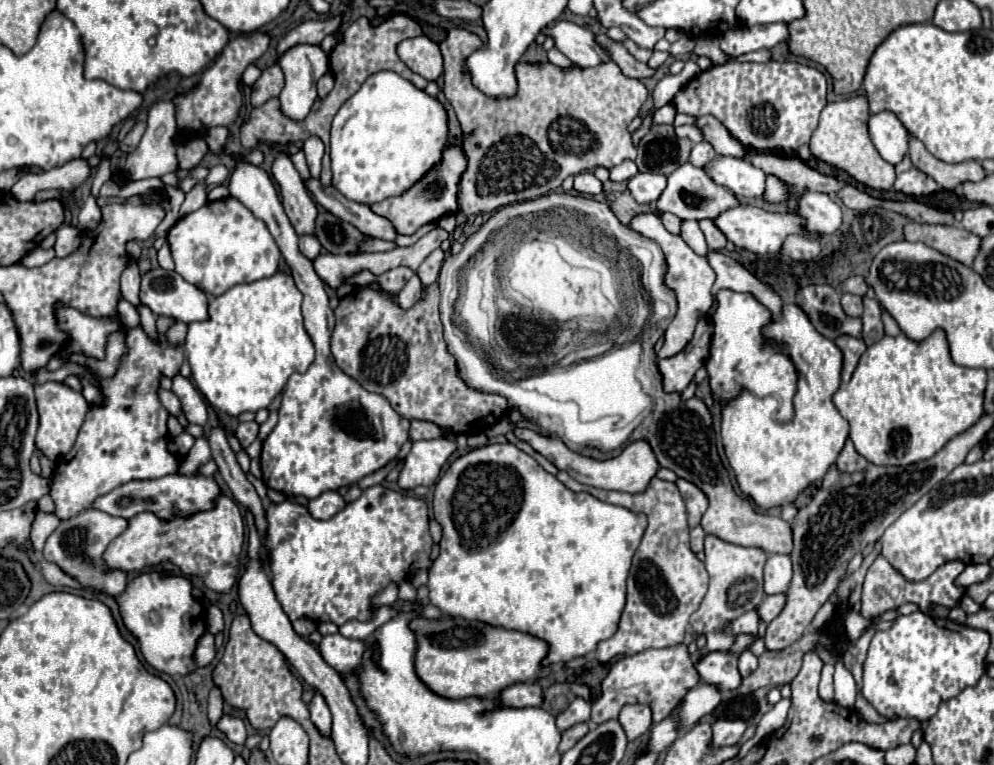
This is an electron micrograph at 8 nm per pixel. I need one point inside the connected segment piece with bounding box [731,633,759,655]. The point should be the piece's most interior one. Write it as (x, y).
(742, 641)

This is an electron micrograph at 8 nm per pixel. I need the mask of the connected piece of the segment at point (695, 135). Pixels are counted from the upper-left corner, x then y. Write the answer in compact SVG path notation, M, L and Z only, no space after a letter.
M691 125L675 127L675 135L679 135L679 137L687 137L687 139L691 139L693 143L699 143L699 141L703 139L701 133L699 133L699 129L695 129L695 127L691 127Z

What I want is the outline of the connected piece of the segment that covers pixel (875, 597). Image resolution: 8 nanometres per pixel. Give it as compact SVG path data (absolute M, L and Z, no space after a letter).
M877 557L873 561L873 565L867 571L865 583L863 583L863 597L861 597L861 615L867 619L875 619L891 609L897 609L903 603L915 603L919 607L919 611L923 611L925 615L931 613L931 605L941 605L941 607L955 607L959 605L961 597L963 597L963 589L955 587L955 577L965 569L963 561L947 561L943 563L943 567L939 567L935 573L931 573L927 579L923 581L909 581L905 579L895 567L891 567L891 563L885 557Z

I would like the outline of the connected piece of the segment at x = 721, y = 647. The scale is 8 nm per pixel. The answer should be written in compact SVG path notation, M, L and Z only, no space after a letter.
M721 629L711 631L711 633L707 633L707 647L701 651L701 655L709 653L709 651L729 651L731 643L733 643L731 635L723 633Z

